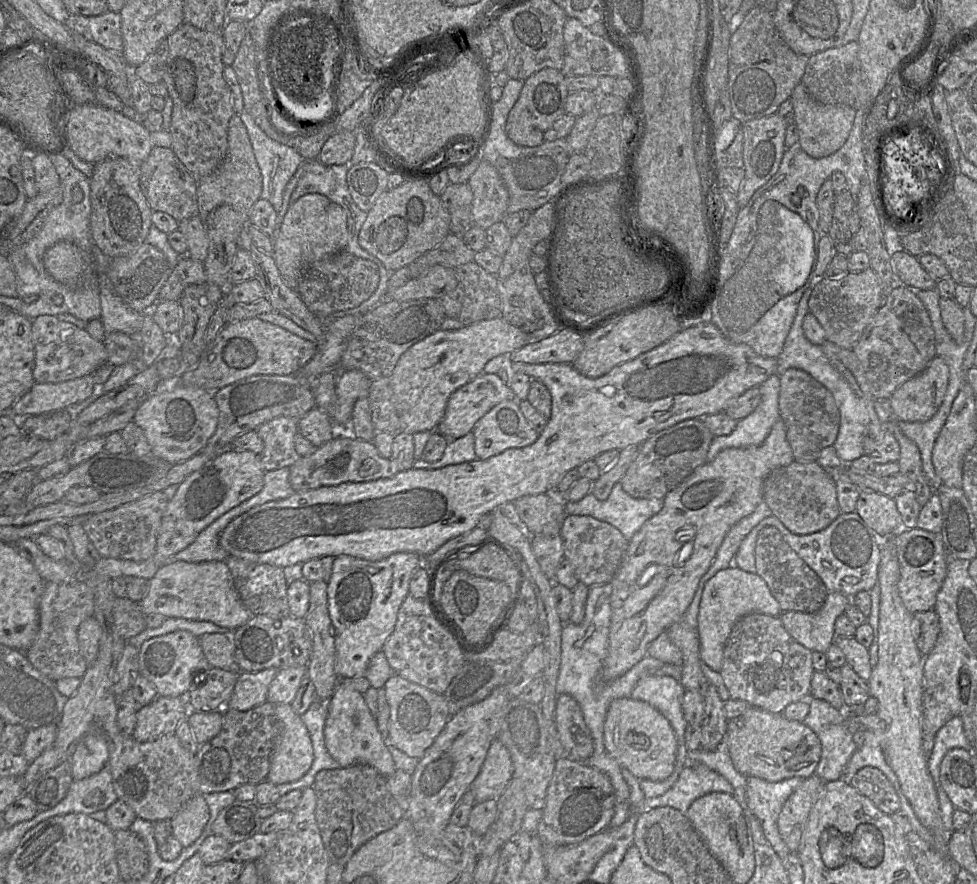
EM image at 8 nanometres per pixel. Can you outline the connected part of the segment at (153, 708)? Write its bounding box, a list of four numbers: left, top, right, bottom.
[132,695,186,742]

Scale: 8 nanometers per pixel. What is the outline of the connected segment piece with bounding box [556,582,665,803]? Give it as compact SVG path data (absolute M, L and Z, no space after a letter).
M605 583L589 587L585 606L585 616L580 624L564 623L561 636L561 662L556 683L557 695L568 694L576 700L589 728L594 745L593 754L583 763L605 773L615 790L616 802L626 803L629 797L627 782L622 775L622 767L611 757L604 746L604 722L610 703L617 698L631 697L638 681L647 675L654 675L665 663L651 656L644 657L624 675L607 683L600 681L604 660L608 653L609 631L612 609L610 597L612 584Z

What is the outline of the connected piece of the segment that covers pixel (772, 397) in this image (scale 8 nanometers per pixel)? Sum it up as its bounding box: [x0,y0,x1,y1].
[706,375,780,462]

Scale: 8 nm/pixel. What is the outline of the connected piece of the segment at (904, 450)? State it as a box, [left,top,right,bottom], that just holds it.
[876,398,923,475]

